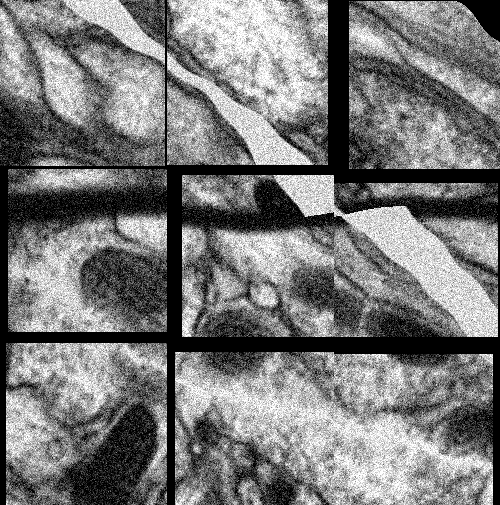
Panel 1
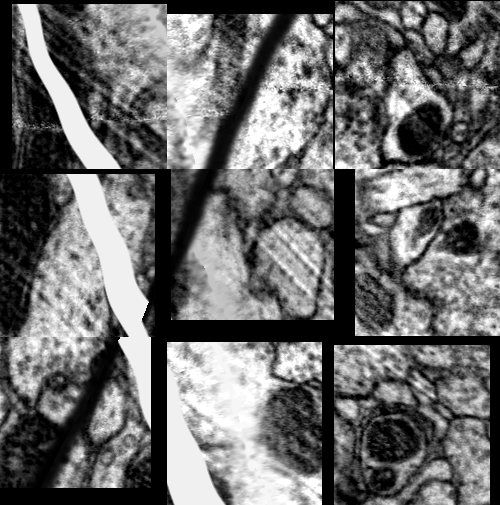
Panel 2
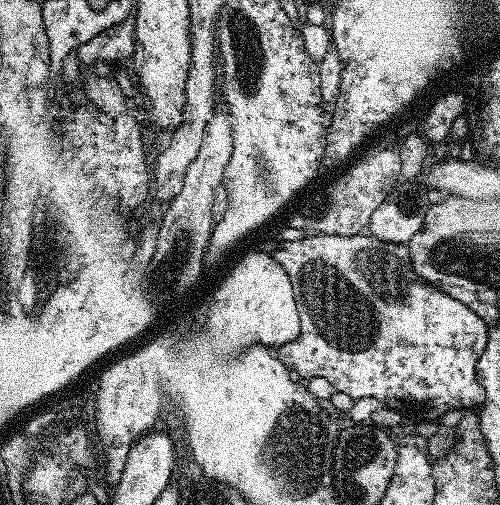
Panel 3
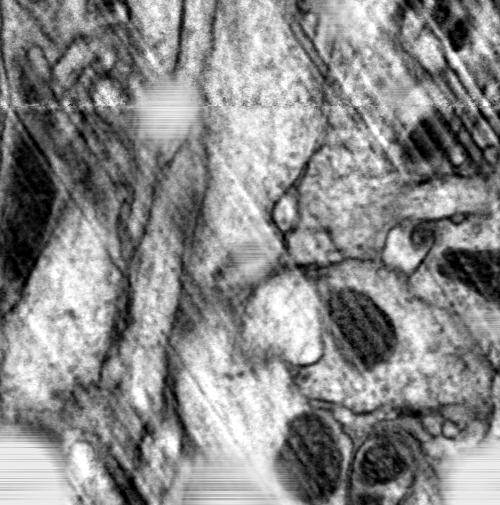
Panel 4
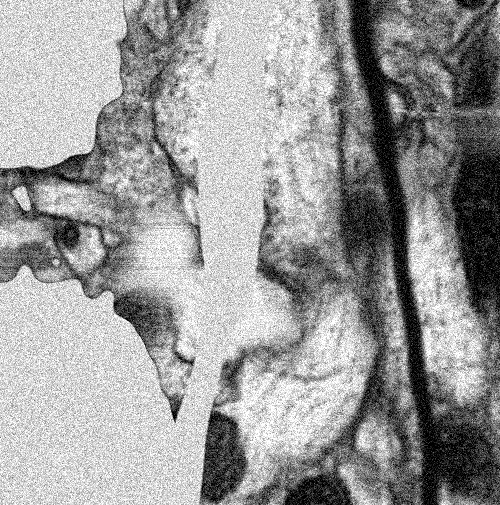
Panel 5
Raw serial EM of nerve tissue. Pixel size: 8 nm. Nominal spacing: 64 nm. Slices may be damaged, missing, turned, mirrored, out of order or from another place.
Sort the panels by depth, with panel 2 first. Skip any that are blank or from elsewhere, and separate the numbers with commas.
2, 5, 4, 3, 1

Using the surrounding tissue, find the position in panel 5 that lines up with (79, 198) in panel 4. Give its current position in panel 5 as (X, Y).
(428, 204)

